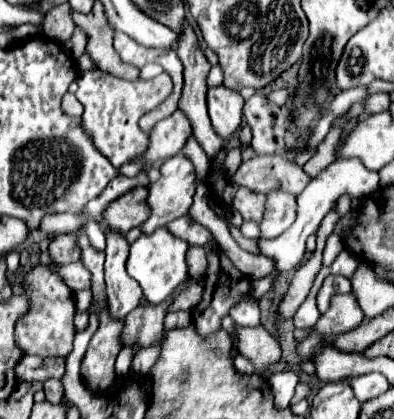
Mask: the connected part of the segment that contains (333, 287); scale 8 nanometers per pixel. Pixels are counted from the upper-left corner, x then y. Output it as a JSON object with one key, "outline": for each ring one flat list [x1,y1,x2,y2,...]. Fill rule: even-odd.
{"outline":[[329,276,319,294,317,294,317,306,319,306,319,312,323,314,327,308,329,308,329,300,333,294,339,294,339,292,351,292,351,282,345,278,345,276]]}

